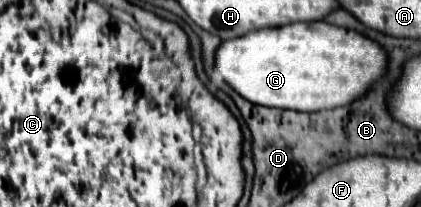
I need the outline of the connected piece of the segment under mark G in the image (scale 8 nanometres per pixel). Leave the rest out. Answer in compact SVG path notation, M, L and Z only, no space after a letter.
M326 21L314 23L290 23L276 29L258 29L244 37L224 41L216 51L216 71L234 87L244 99L264 105L264 107L284 107L294 111L324 111L352 103L354 99L364 97L372 85L386 73L388 53L386 49L344 27L330 25Z

